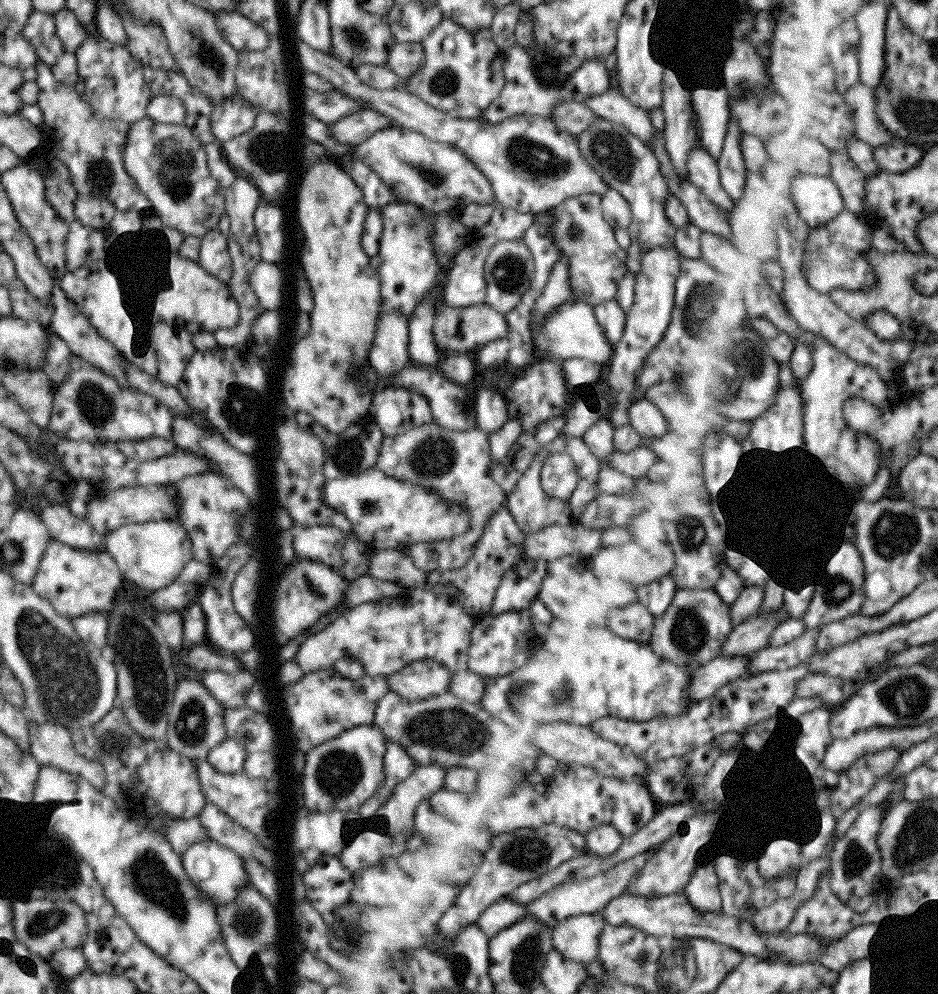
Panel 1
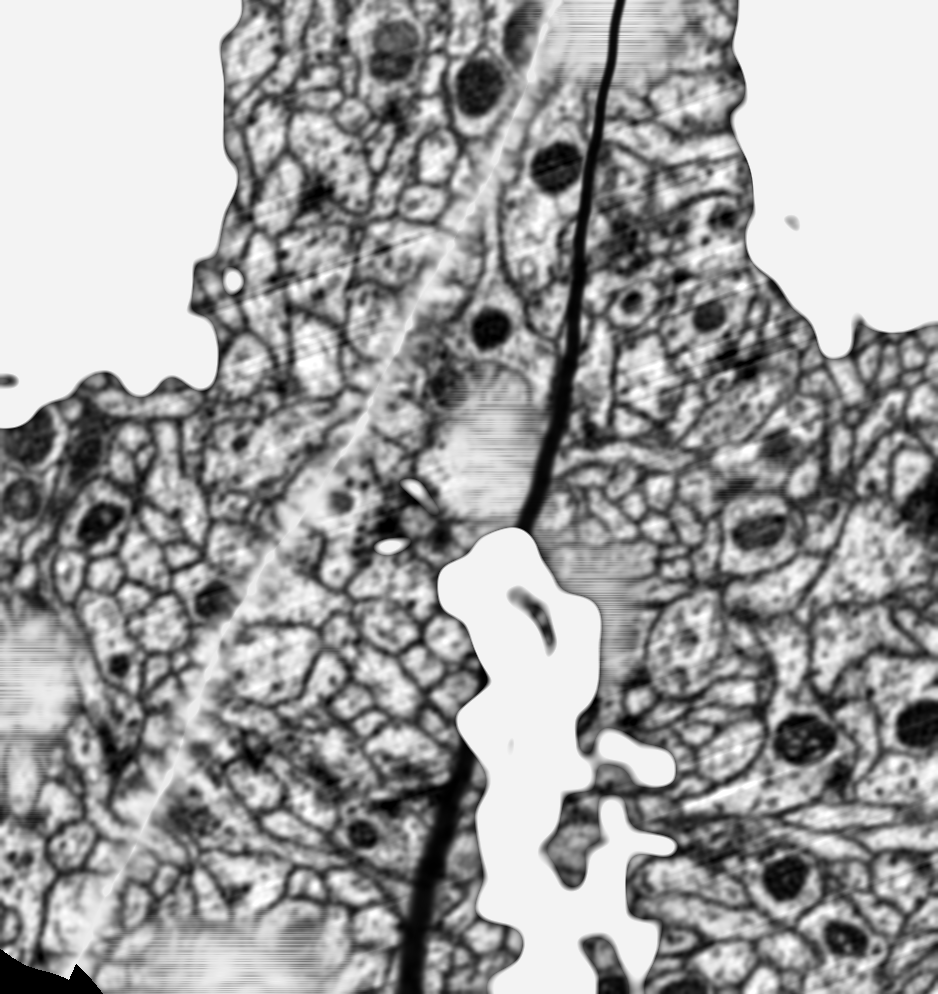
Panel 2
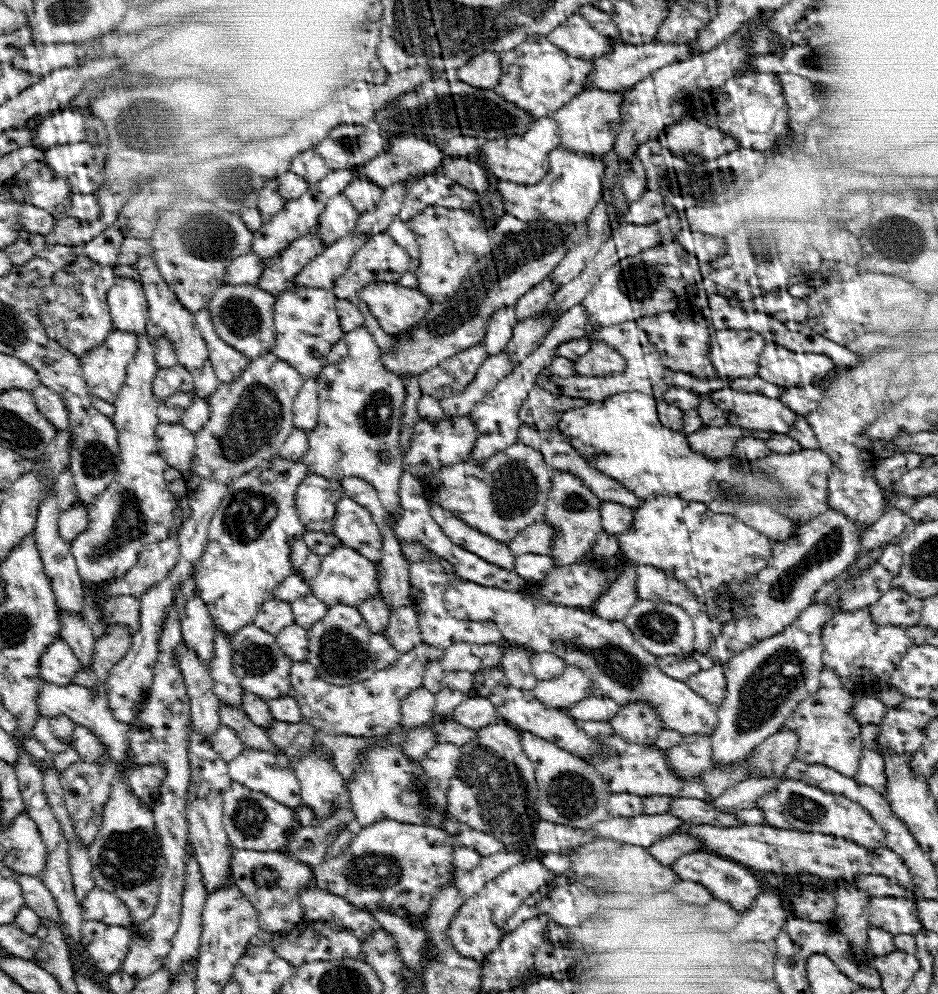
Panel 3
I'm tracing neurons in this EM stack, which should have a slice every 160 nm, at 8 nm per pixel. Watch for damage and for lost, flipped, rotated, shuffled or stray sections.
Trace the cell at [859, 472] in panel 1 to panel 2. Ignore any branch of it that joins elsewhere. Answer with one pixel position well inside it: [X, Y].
[882, 549]

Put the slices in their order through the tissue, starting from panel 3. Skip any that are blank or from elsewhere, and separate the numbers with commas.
3, 1, 2

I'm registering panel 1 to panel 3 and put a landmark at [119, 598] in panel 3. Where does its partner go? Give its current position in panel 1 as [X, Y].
[667, 790]

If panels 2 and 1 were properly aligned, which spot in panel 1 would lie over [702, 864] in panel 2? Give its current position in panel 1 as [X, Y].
[873, 684]

